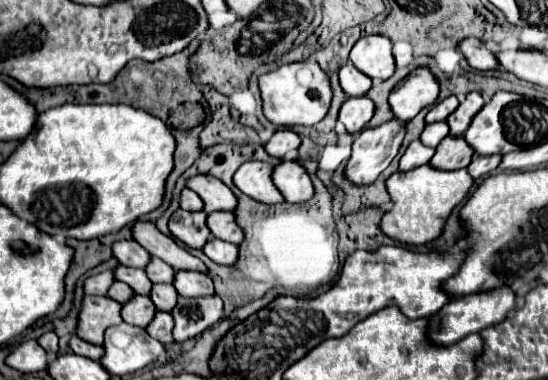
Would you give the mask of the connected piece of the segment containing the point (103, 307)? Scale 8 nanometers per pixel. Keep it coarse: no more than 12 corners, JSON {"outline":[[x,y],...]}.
{"outline":[[85,297],[77,335],[103,345],[105,329],[119,325],[123,305]]}

